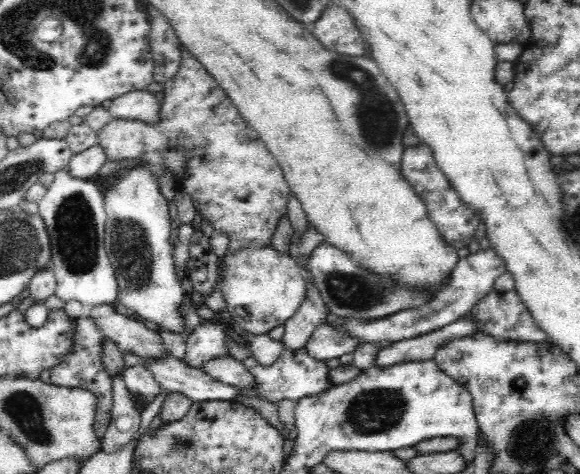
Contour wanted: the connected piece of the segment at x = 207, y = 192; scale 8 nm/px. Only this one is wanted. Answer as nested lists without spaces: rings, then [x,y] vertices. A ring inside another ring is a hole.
[[[181,47],[179,70],[163,84],[163,101],[160,103],[160,121],[157,124],[112,118],[106,127],[96,132],[97,145],[105,152],[105,161],[136,161],[131,168],[119,168],[109,174],[101,183],[103,189],[109,189],[125,177],[127,170],[143,168],[157,178],[163,172],[170,172],[177,185],[189,194],[195,211],[201,219],[209,222],[213,231],[227,235],[227,247],[220,251],[221,258],[217,263],[217,283],[209,295],[203,297],[205,305],[215,312],[226,310],[226,299],[222,292],[222,267],[227,254],[236,254],[247,248],[266,248],[270,245],[273,233],[281,219],[288,217],[287,204],[291,191],[283,178],[281,168],[257,132],[250,129],[241,118],[235,105],[207,72],[203,65],[185,48]]]

